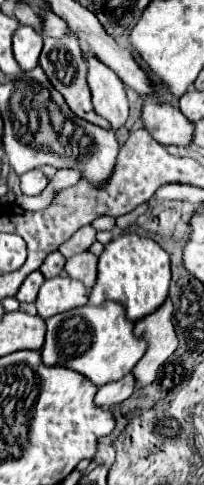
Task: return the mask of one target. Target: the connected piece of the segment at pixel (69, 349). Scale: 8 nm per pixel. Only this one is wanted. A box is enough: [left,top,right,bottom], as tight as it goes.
[42,301,146,387]

